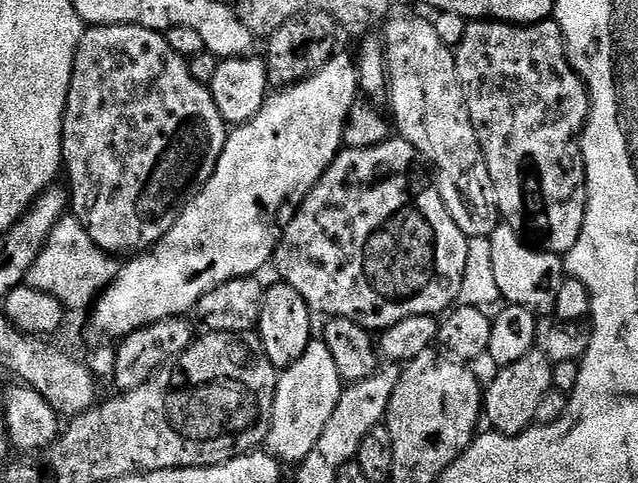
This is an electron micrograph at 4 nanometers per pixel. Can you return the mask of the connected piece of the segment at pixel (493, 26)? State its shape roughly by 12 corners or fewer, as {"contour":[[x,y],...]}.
{"contour":[[477,20],[453,51],[502,223],[566,257],[587,83],[561,26]]}

